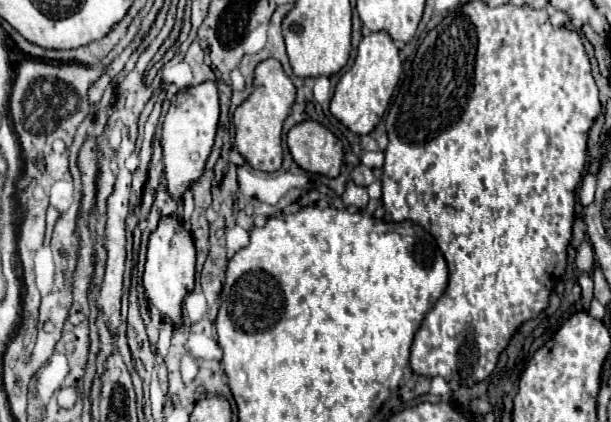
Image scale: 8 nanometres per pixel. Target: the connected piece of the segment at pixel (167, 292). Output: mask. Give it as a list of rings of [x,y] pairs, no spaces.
[[[176,216],[160,218],[158,228],[150,234],[148,240],[144,288],[148,302],[156,306],[160,314],[164,314],[164,318],[174,326],[182,324],[182,300],[194,288],[194,264],[196,264],[196,246],[192,232]]]

